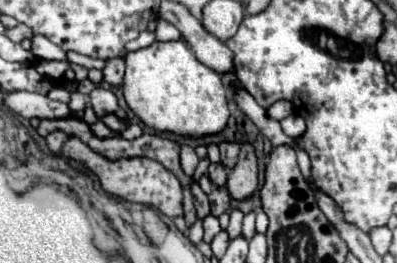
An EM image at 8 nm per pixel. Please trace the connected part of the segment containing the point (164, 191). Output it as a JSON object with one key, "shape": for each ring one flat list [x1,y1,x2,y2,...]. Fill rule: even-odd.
{"shape":[[73,136,65,142,61,154,65,158,83,162,99,178,99,184,105,192,109,192,117,198,129,200,129,202,137,202,137,204,157,208,161,214,165,214,169,218,183,216,183,190,181,190,181,184,157,160,151,160,151,158,123,158,121,162,109,162,107,158,101,158,101,154,93,154,93,150,89,150,89,146,85,146,79,138,73,138]]}

